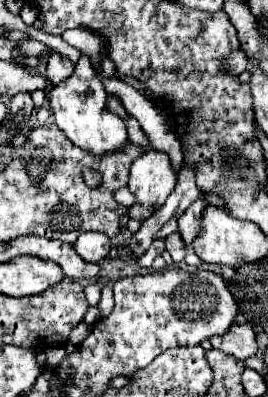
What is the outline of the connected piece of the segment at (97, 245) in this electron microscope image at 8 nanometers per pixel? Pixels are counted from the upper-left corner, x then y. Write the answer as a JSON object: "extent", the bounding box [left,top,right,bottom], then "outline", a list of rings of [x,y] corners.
{"extent":[73,232,111,262],"outline":[[[85,232],[73,246],[87,262],[101,262],[111,250],[111,238],[99,232]]]}

